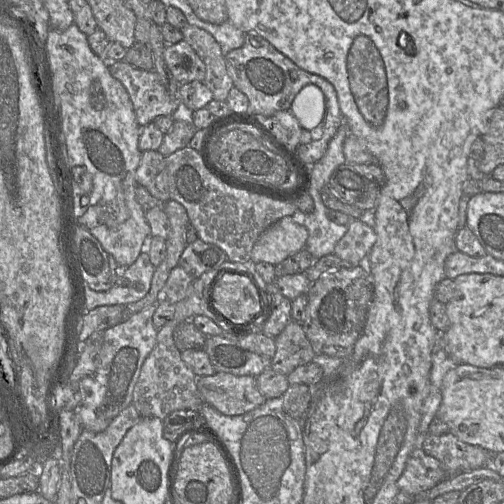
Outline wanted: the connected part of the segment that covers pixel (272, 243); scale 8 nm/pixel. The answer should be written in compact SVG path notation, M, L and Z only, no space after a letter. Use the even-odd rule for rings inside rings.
M286 216L266 229L255 242L251 260L254 263L267 262L274 266L286 258L305 249L308 230L296 223L292 216Z

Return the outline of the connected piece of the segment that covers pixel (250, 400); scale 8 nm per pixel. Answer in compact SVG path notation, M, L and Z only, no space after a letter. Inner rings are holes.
M217 372L198 377L197 388L205 403L228 416L245 414L266 401L257 387L256 377L251 375Z

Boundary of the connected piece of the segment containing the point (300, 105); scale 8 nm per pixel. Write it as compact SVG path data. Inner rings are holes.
M316 85L304 86L295 96L290 112L303 130L313 130L325 114L324 93Z

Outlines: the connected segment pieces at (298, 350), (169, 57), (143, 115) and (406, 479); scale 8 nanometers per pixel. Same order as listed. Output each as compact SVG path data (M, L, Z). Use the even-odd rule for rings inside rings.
M290 321L275 338L276 352L271 368L289 375L296 367L313 361L315 352L301 323Z
M184 39L176 44L166 45L163 55L168 69L179 84L204 82L206 66Z
M125 60L108 63L108 67L110 74L119 80L127 90L133 104L136 120L140 127L153 122L159 116L172 116L176 110L183 109L181 101L171 98L154 70L138 69Z
M414 448L397 486L399 491L417 496L447 479L441 463L427 455L422 448Z

